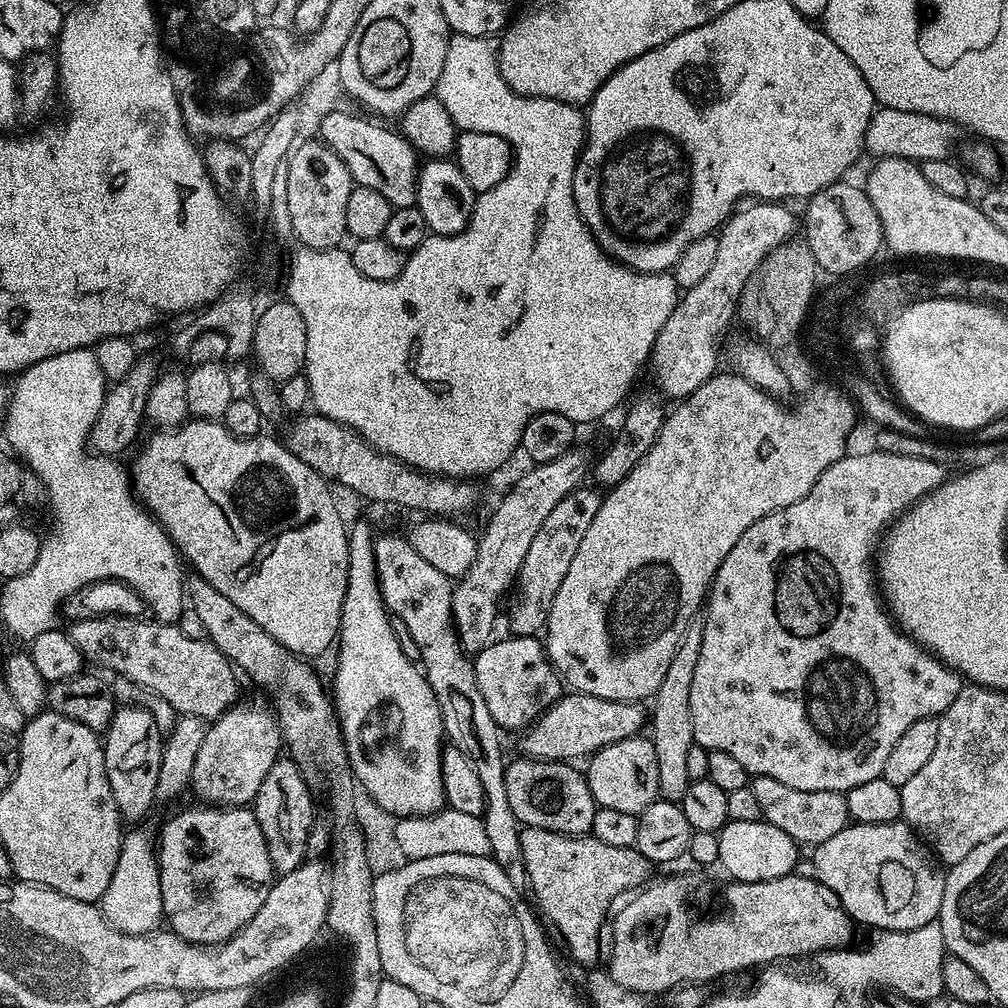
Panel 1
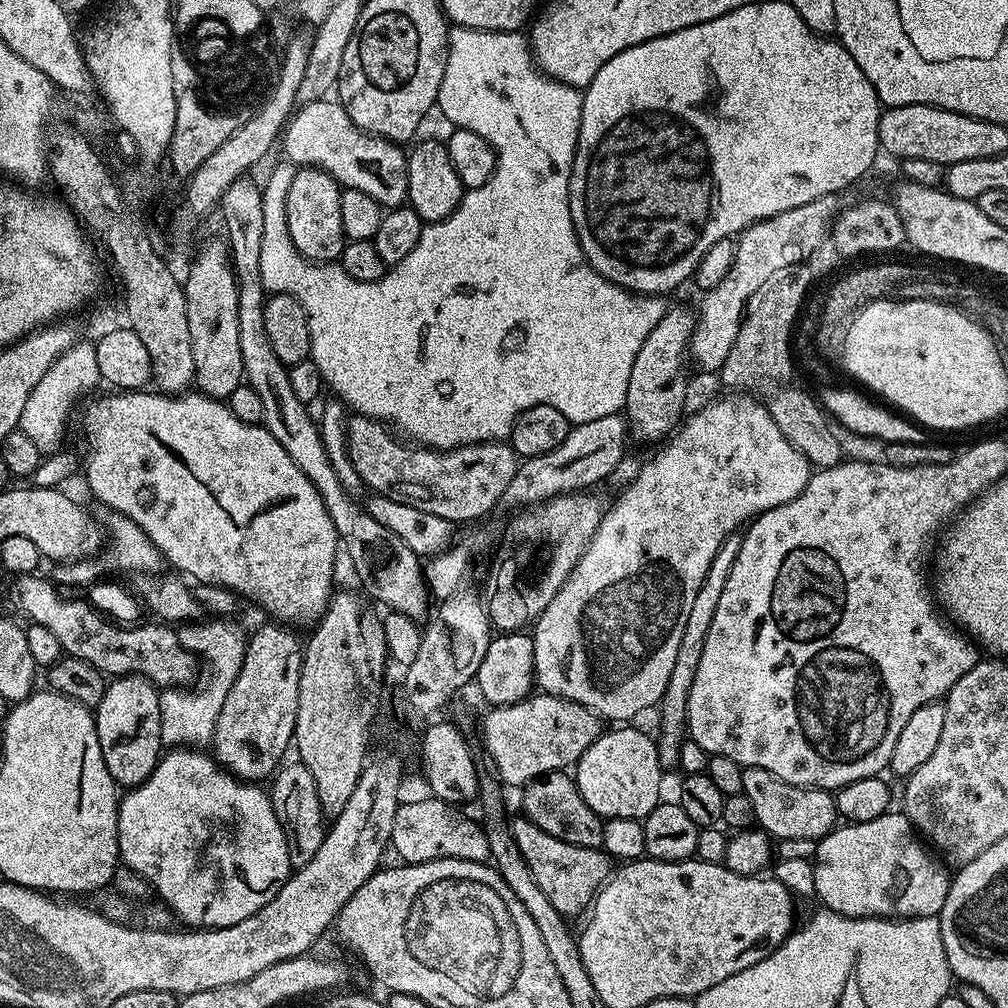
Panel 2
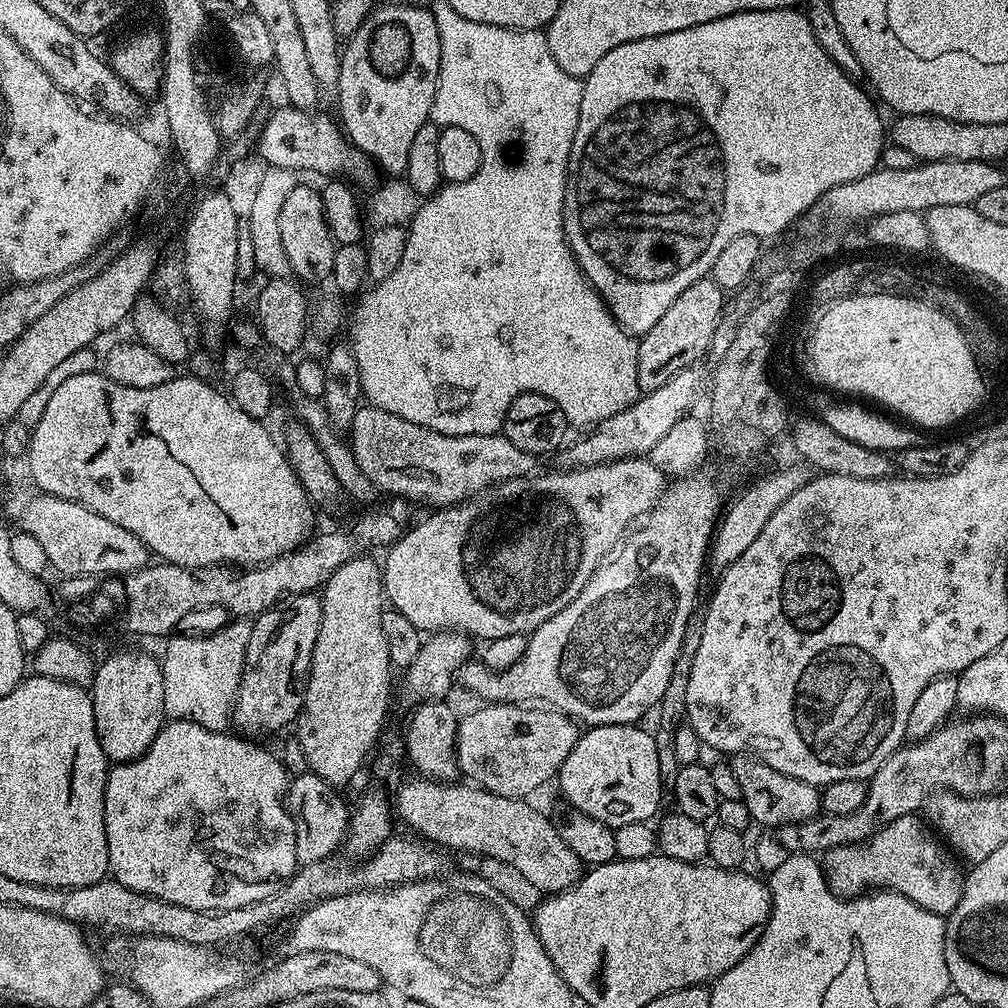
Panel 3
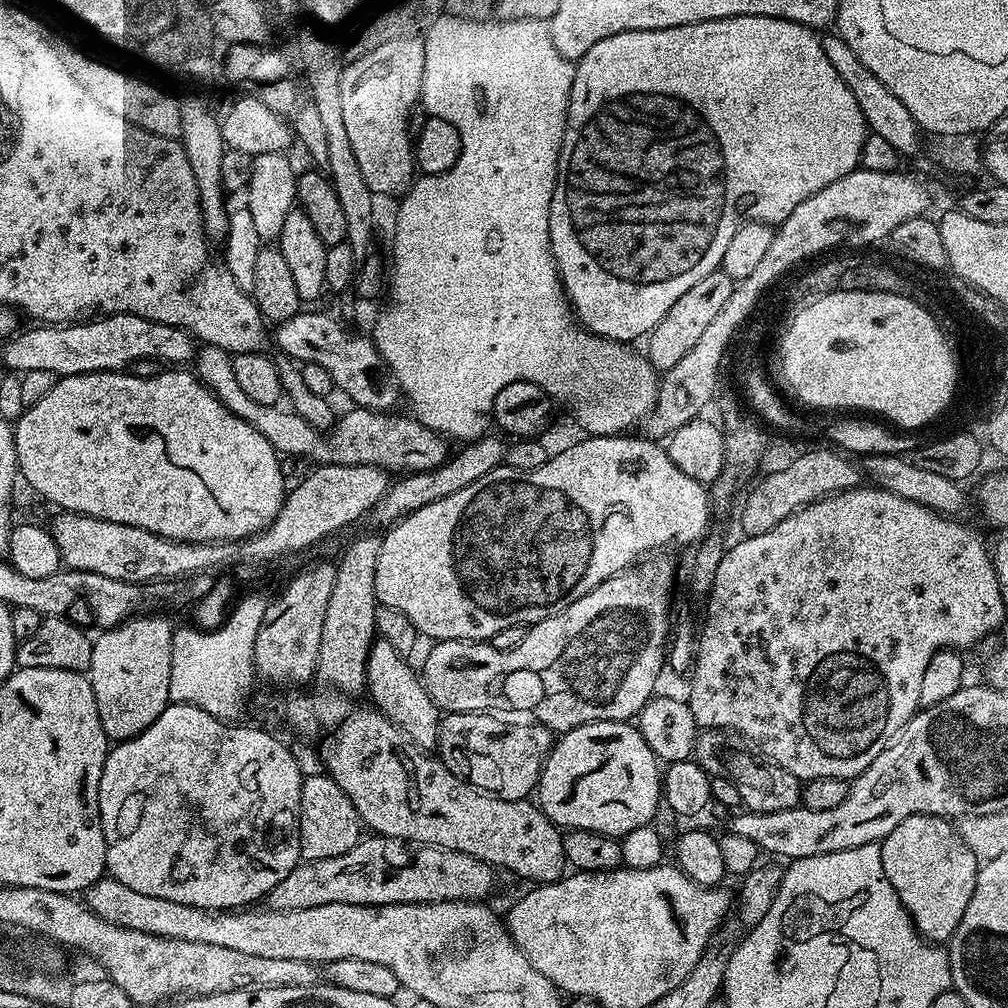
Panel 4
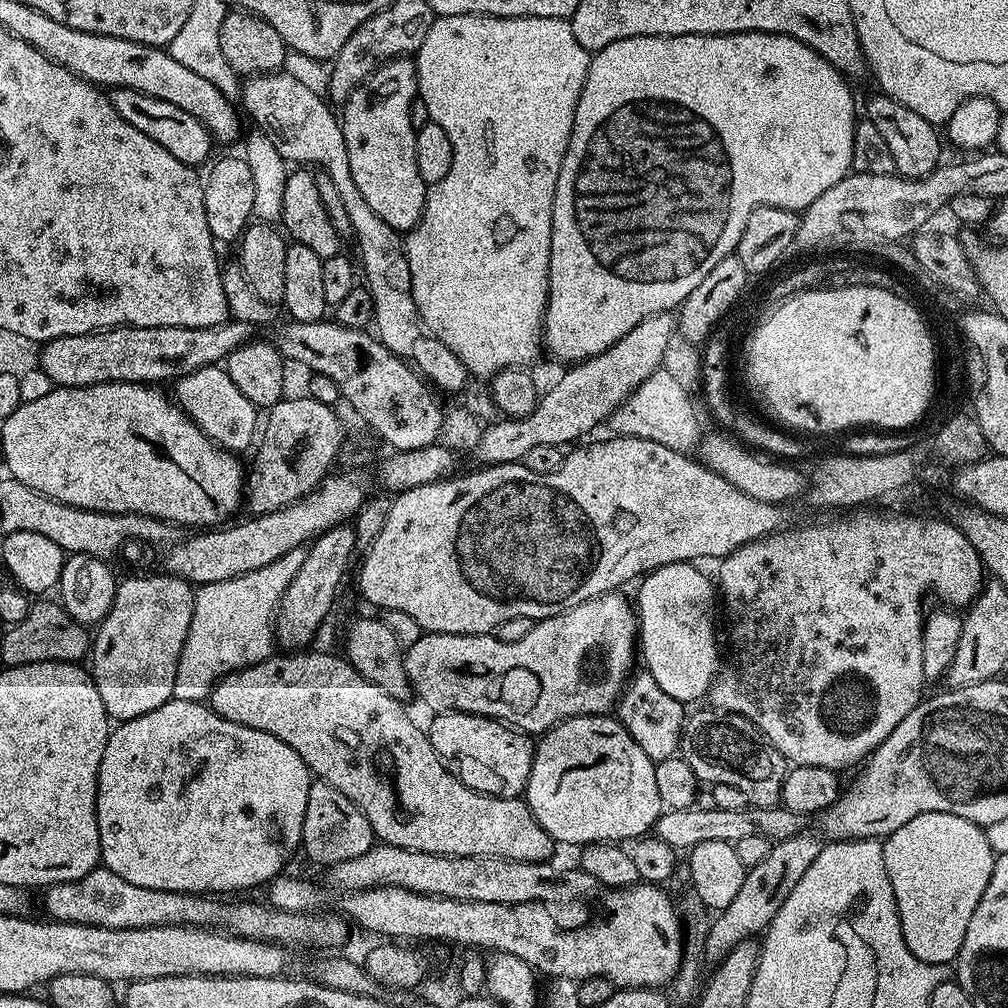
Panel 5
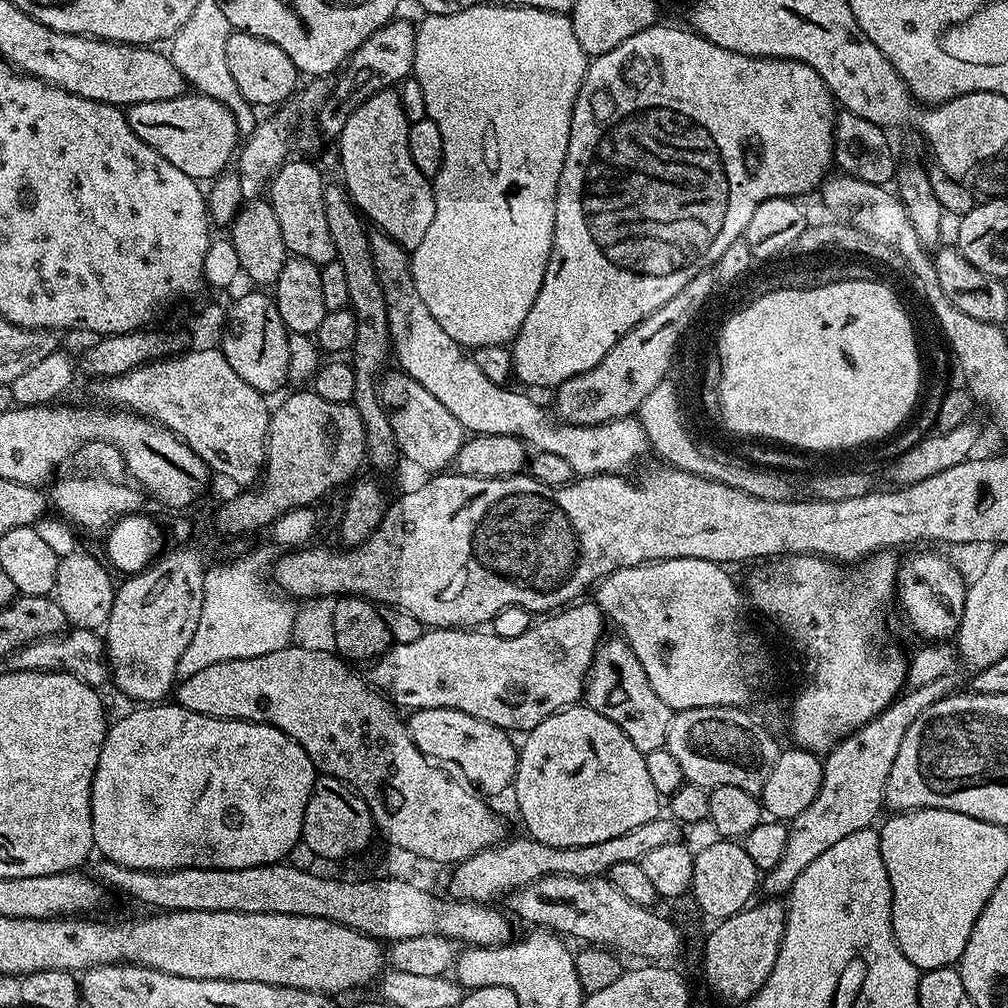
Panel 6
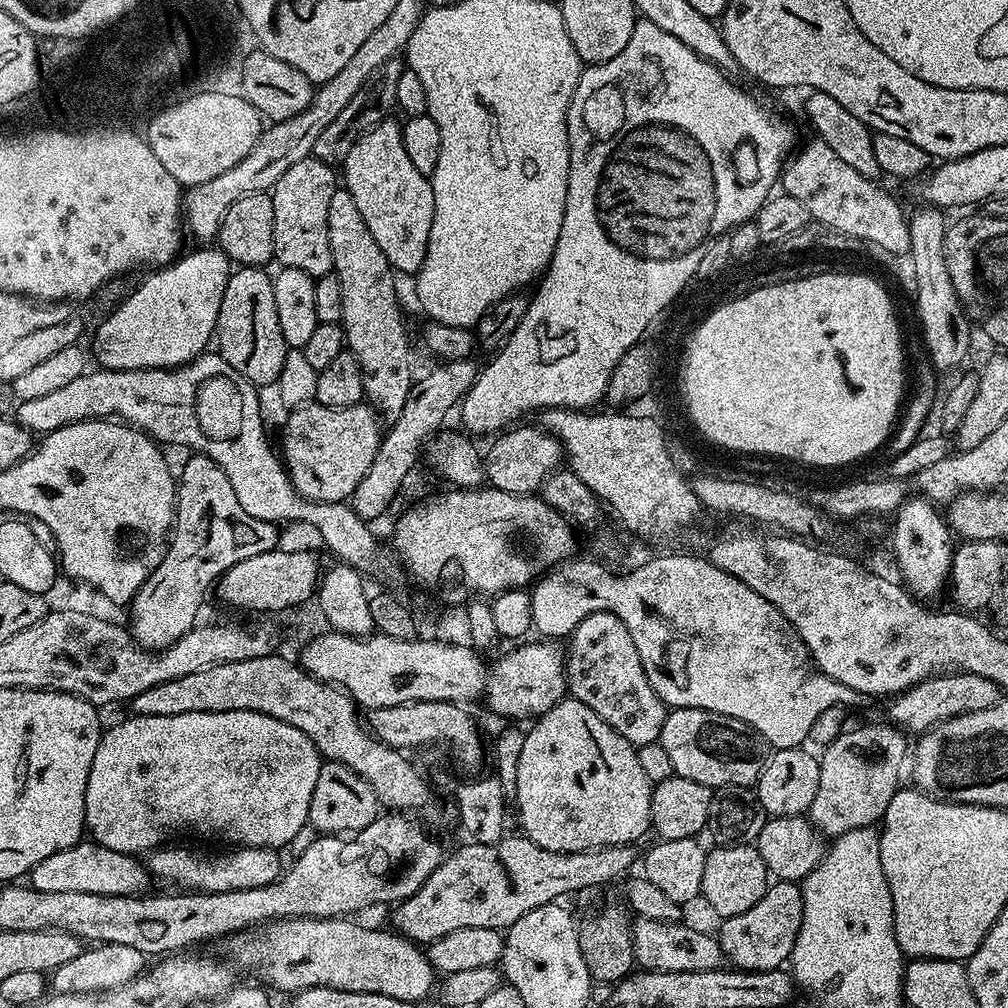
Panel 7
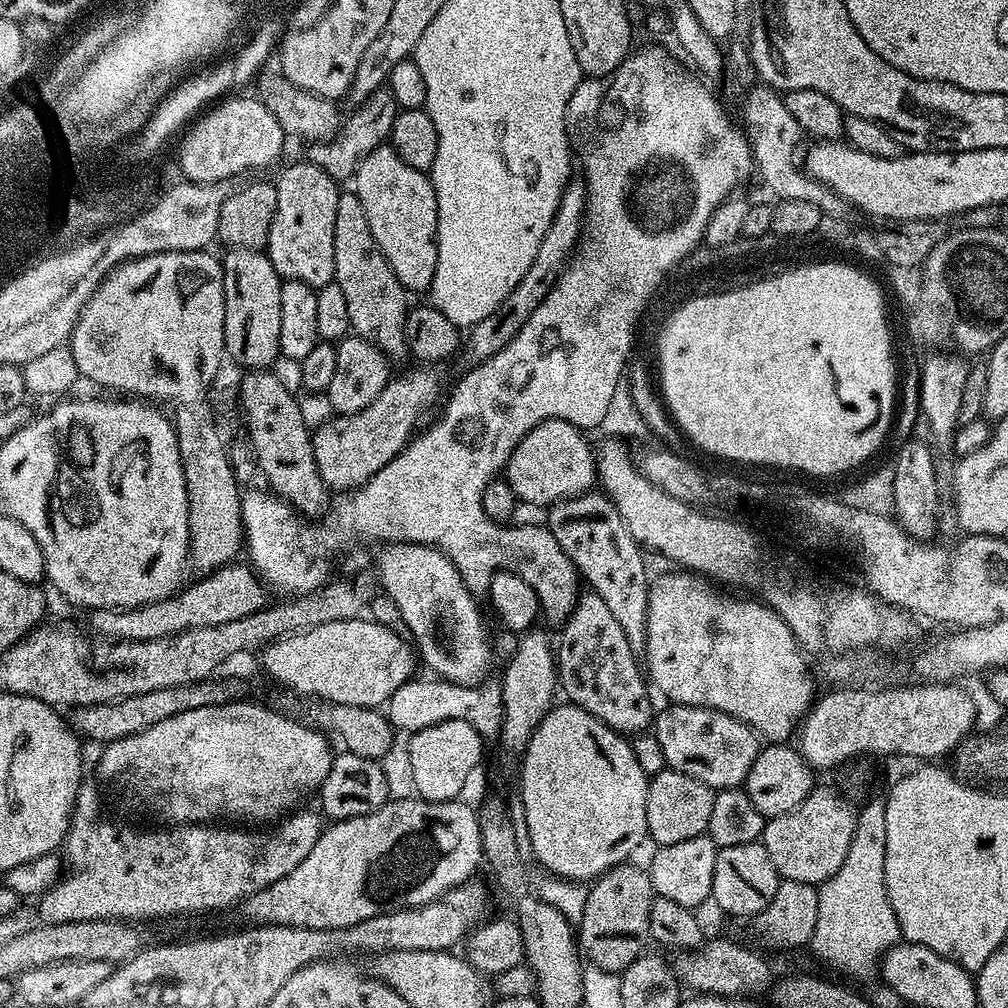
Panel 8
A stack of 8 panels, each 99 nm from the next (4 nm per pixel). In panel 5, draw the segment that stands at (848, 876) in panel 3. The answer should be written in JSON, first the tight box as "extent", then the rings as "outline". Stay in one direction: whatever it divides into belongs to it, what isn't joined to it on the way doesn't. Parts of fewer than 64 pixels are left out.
{"extent":[883,812,996,965],"outline":[[[923,812],[918,814],[918,818],[910,818],[910,822],[906,822],[906,826],[898,826],[898,830],[894,830],[894,834],[886,837],[883,845],[886,874],[890,878],[890,886],[894,886],[896,909],[902,926],[902,938],[906,942],[906,946],[912,951],[914,958],[918,958],[922,962],[951,965],[955,961],[958,950],[962,950],[962,938],[966,938],[966,926],[970,926],[970,918],[974,914],[974,909],[977,908],[978,902],[982,902],[982,893],[986,891],[986,882],[990,882],[990,874],[996,865],[996,856],[988,842],[987,831],[981,825],[970,822],[966,818],[958,818],[958,814]]]}

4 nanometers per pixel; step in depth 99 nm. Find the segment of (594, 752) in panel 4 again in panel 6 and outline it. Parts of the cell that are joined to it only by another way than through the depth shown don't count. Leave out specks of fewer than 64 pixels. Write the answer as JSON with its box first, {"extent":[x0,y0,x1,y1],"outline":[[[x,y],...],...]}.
{"extent":[514,706,662,848],"outline":[[[587,706],[562,708],[553,716],[548,716],[542,722],[538,722],[538,726],[530,729],[523,740],[518,748],[514,793],[516,792],[516,808],[520,811],[520,820],[524,823],[525,830],[528,831],[525,833],[531,839],[542,842],[546,846],[562,846],[563,848],[566,846],[590,846],[590,842],[606,842],[606,838],[618,838],[618,834],[626,834],[626,830],[634,830],[638,826],[642,826],[642,822],[650,822],[661,815],[662,798],[658,794],[658,790],[654,790],[654,782],[650,782],[650,773],[647,772],[644,761],[645,753],[640,752],[638,746],[634,746],[634,742],[630,742],[630,738],[626,738],[626,734],[622,734],[622,730],[617,724],[610,722],[610,718],[606,718],[593,708]]]}

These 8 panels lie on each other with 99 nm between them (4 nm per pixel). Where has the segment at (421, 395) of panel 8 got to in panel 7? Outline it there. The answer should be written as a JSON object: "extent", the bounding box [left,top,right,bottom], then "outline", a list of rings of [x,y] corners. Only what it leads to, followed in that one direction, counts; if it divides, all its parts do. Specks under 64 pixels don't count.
{"extent":[284,402,382,504],"outline":[[[367,402],[354,406],[335,408],[310,403],[287,413],[288,421],[284,424],[284,452],[288,476],[292,485],[308,500],[317,500],[319,504],[326,502],[344,502],[351,497],[352,491],[366,478],[366,470],[374,466],[374,458],[380,449],[382,439],[381,417],[375,408]]]}

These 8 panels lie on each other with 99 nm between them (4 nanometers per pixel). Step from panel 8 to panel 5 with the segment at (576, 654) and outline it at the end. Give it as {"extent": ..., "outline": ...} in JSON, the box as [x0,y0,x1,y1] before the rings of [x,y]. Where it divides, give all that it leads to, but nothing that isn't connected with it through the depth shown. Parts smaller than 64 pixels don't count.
{"extent":[614,670,686,762],"outline":[[[646,670],[638,672],[623,689],[614,709],[614,716],[653,762],[665,760],[679,753],[686,708],[680,701],[670,698],[670,694],[666,694],[666,690],[662,690],[662,686],[658,686],[658,682],[654,682],[654,678]]]}

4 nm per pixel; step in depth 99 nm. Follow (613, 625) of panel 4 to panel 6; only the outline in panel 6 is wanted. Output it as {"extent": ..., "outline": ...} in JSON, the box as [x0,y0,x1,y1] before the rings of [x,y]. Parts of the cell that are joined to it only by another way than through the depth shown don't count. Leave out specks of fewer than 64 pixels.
{"extent":[370,602,606,734],"outline":[[[576,602],[555,614],[537,619],[526,634],[518,638],[498,638],[491,630],[434,628],[425,630],[415,642],[393,644],[371,665],[370,683],[397,709],[449,708],[462,710],[494,726],[527,734],[538,722],[562,708],[571,708],[585,695],[592,661],[605,635],[606,617],[595,603]]]}

